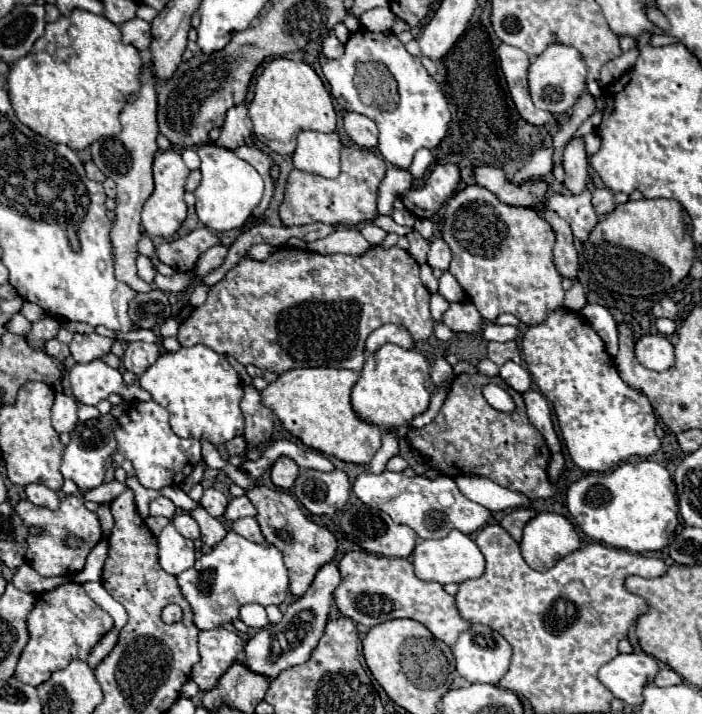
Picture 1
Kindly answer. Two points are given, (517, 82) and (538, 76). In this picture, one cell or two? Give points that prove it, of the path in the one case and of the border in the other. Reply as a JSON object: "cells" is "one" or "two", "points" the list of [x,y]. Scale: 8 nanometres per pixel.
{"cells":"two","points":[[531,58],[530,66],[528,69],[528,85],[533,104],[537,108],[540,108],[541,110],[552,113],[554,117]]}

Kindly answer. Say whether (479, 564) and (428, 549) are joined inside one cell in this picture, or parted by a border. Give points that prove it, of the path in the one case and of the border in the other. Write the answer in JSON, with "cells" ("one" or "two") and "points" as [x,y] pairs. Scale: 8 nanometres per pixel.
{"cells":"one","points":[[452,560]]}

